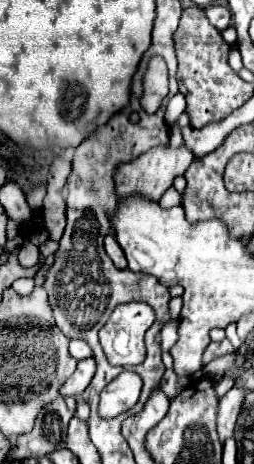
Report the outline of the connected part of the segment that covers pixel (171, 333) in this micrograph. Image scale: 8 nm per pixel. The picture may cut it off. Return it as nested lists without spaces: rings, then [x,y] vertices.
[[[169,320],[163,330],[161,330],[161,348],[163,350],[169,350],[175,342],[177,342],[177,328],[179,328],[179,322],[177,320]]]

